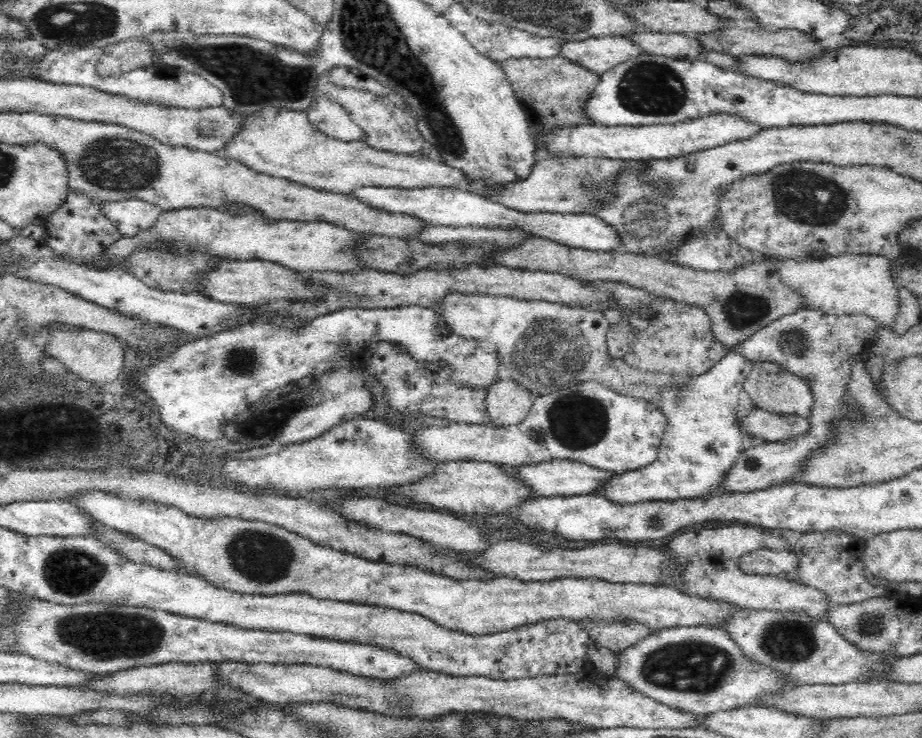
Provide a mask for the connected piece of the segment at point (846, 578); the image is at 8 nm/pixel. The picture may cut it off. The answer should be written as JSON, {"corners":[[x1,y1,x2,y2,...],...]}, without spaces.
{"corners":[[843,529,802,532,802,536,790,552,797,556,800,582,822,591,829,602,838,604,852,604,872,596,889,594,889,588,884,582,876,579,868,571,868,566,864,565,866,543,866,538,860,538,855,533,843,532]]}

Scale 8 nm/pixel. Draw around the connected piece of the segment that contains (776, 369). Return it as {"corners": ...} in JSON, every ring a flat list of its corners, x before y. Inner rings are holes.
{"corners":[[756,361,752,372,744,380,743,390,746,391,758,408,770,412,792,413,809,419,812,412,812,393,802,377,787,371,781,364,768,361]]}

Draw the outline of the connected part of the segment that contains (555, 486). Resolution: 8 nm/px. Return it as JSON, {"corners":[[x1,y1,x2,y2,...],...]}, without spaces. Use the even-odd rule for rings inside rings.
{"corners":[[550,460,550,462,542,464,534,464,531,467,506,468,512,474,523,477,523,480,536,490,536,498,552,497,552,496,575,496,575,495,596,495,602,492,604,488,608,488,608,484,612,484,612,479,616,474,614,471,607,469,593,468,585,463,576,463,570,460]]}

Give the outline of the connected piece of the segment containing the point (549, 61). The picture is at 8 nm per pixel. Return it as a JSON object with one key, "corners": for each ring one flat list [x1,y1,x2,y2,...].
{"corners":[[562,55,548,58,500,60,498,64,504,69,506,80,512,85,516,97,523,106,530,128,532,128,535,134,547,137,549,132,555,131,560,127,598,124,591,116,588,116,588,100,592,100,594,88,600,82,601,75,585,69,580,65,568,62,568,59,565,59]]}

